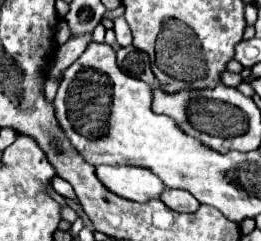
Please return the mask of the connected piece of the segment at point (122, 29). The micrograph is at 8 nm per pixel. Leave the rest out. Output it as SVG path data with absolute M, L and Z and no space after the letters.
M123 16L113 22L113 30L115 30L115 36L117 36L117 44L119 46L129 46L131 44L131 30L129 30L127 22L123 20Z

